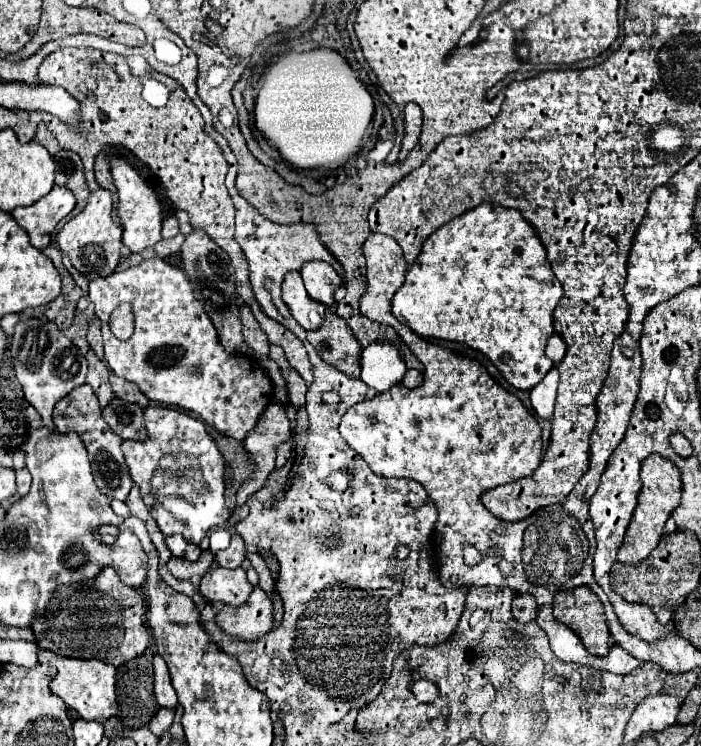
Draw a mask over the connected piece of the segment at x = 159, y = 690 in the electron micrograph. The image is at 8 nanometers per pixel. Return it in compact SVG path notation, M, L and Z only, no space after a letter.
M154 655L154 697L160 707L174 709L176 707L176 691L170 683L168 667L160 655Z

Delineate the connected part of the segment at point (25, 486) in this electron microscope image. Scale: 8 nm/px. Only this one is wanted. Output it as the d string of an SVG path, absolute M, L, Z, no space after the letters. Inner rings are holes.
M26 467L16 471L16 483L18 483L18 495L24 497L30 491L30 473Z

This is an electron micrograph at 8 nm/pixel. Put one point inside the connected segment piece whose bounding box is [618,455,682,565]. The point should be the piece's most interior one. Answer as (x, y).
(660, 495)

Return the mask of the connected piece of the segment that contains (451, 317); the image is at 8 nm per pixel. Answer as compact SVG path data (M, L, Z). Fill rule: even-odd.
M482 203L448 221L424 241L420 257L406 271L406 281L392 299L392 313L420 337L458 341L482 351L510 385L526 391L536 387L554 367L544 347L550 335L554 335L552 313L562 295L562 285L552 273L546 249L520 211Z

